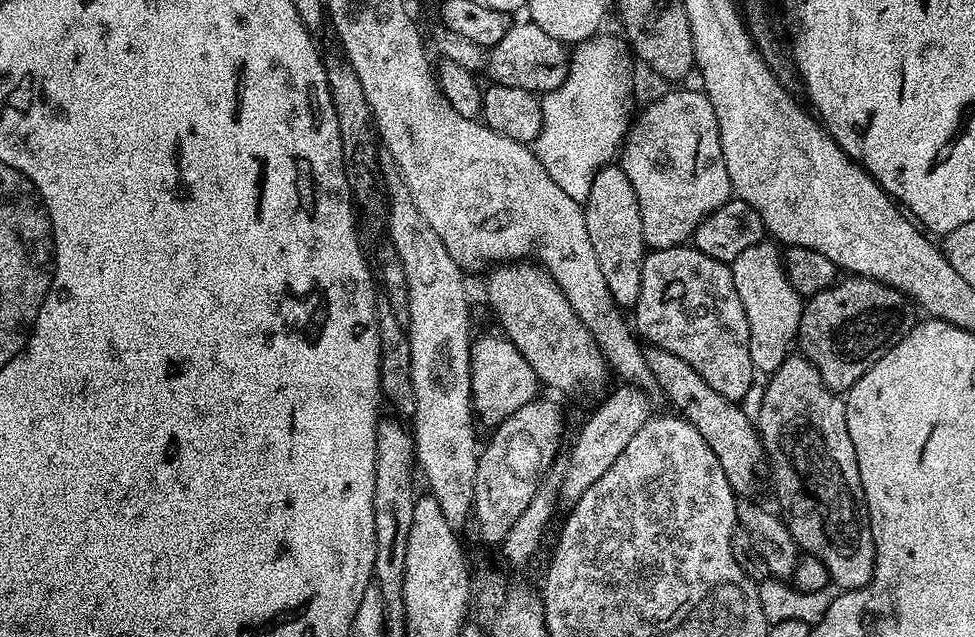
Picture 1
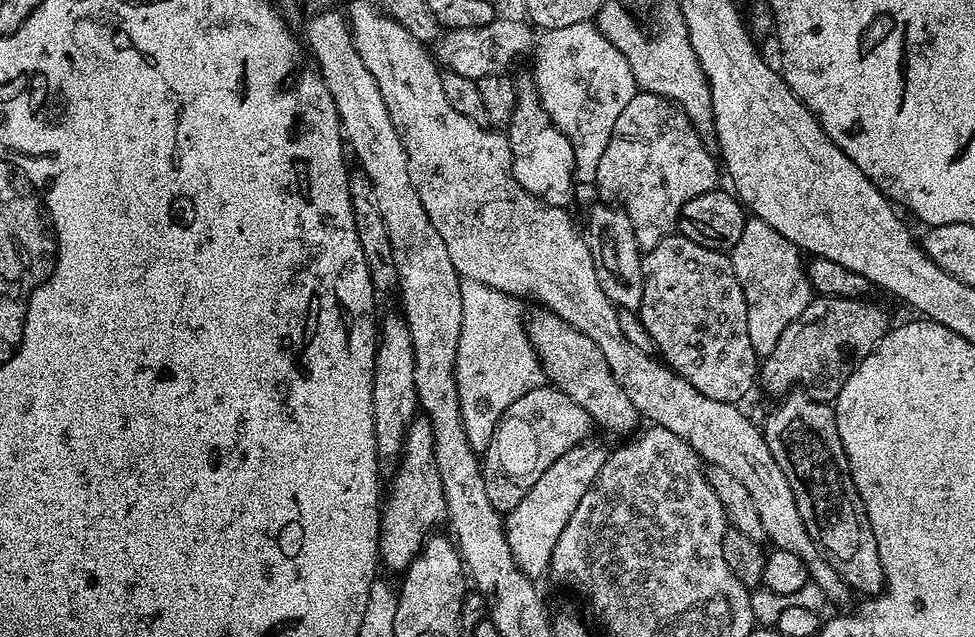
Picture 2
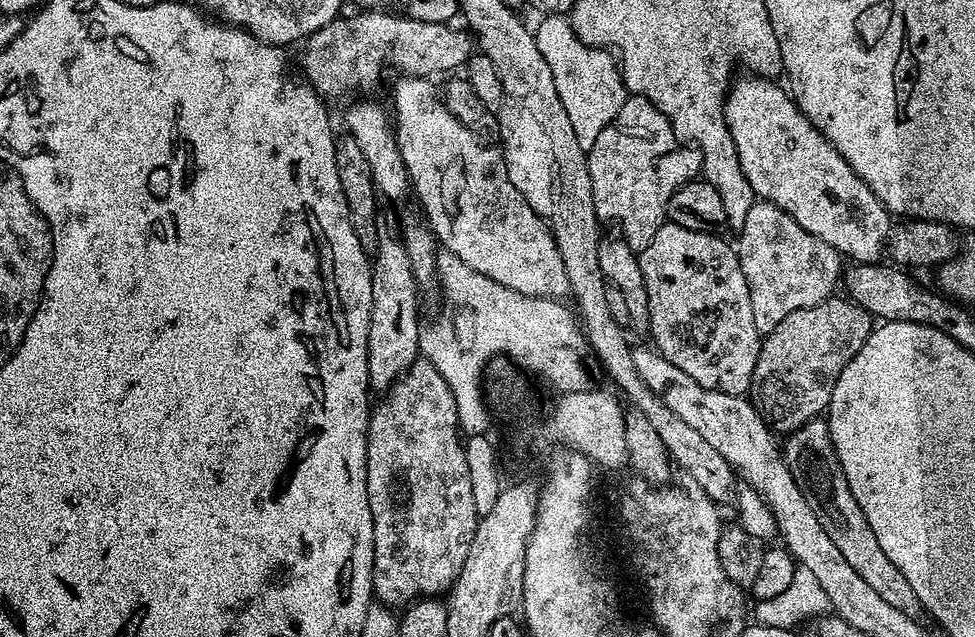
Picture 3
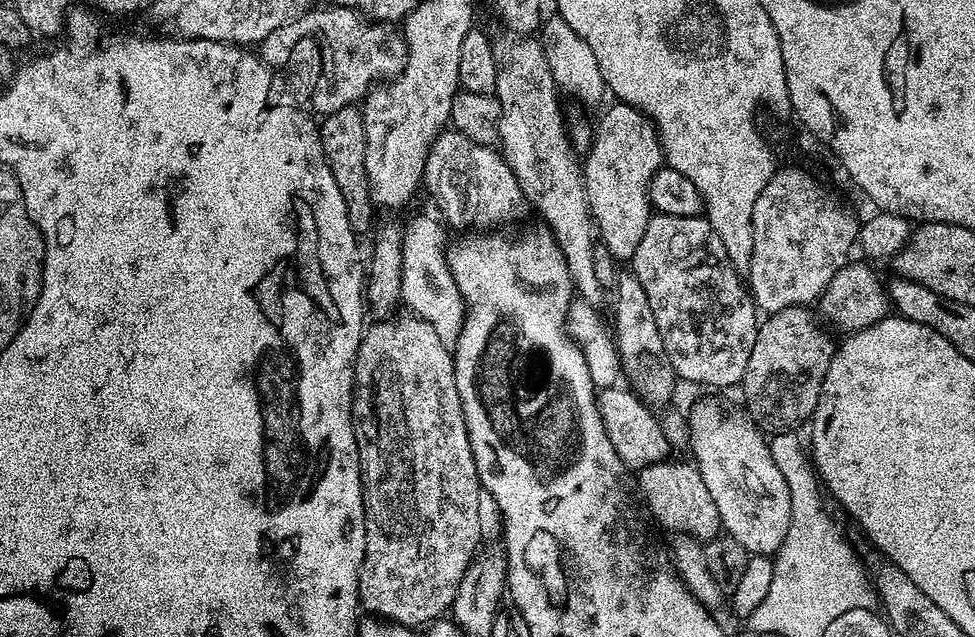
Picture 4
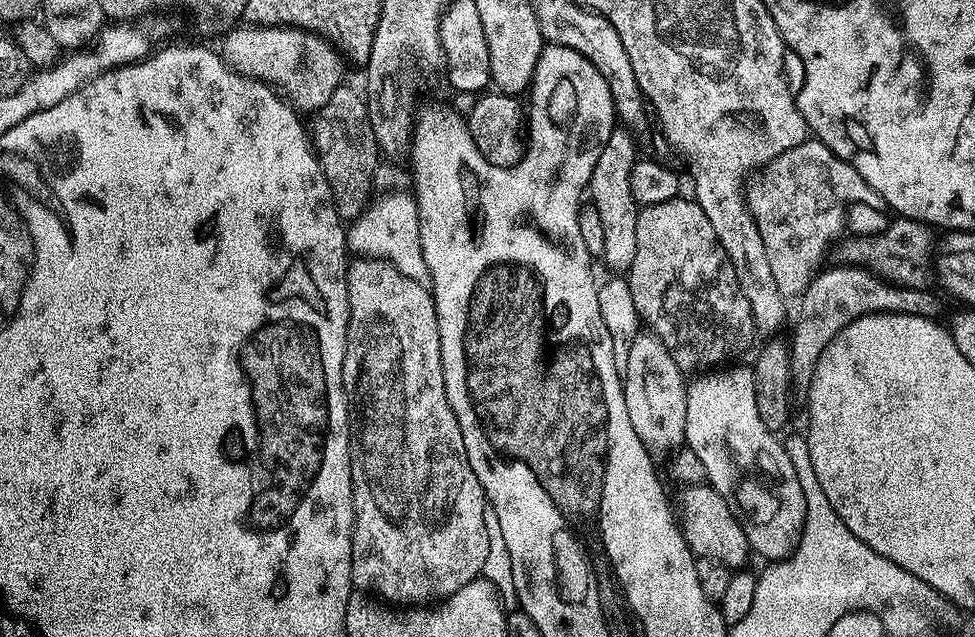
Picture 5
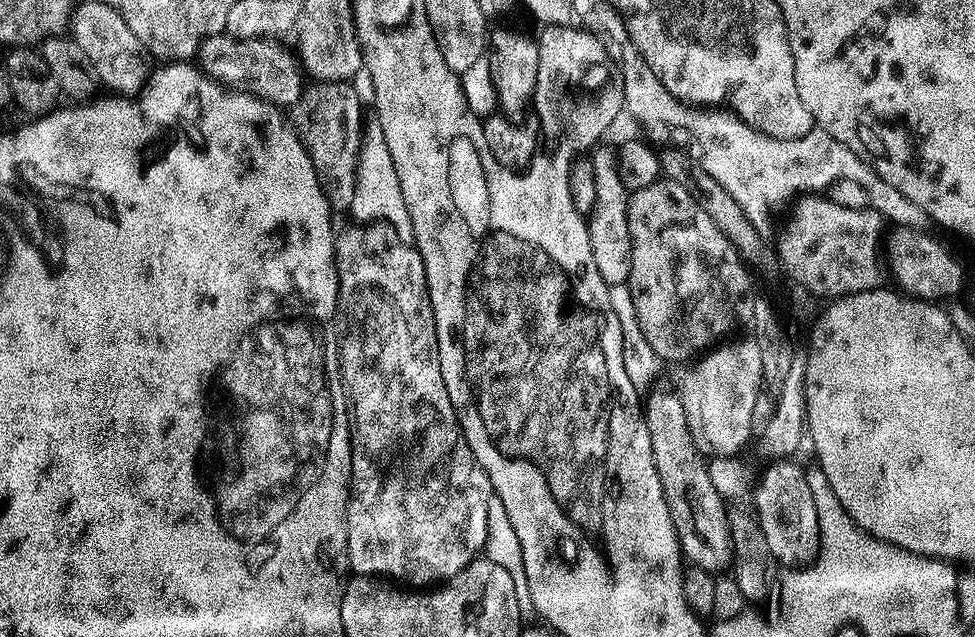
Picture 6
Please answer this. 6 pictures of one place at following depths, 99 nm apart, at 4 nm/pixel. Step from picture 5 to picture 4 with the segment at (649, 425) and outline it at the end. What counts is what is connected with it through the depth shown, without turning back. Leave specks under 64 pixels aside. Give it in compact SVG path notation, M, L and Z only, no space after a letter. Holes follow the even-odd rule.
M635 274L621 275L614 291L616 298L616 332L614 344L621 365L632 376L636 383L635 391L649 405L664 404L676 392L678 377L672 369L670 358L666 354L666 346L662 346L662 334L658 334L658 322L654 322L654 310L650 307L650 298L646 298L646 290L642 290L642 282L638 282Z

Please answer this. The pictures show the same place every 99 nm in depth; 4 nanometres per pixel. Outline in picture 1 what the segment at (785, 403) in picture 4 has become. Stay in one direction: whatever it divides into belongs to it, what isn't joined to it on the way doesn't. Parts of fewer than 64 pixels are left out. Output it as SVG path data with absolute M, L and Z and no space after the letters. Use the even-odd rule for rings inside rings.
M849 275L832 287L818 294L807 297L804 312L800 315L798 348L810 363L816 367L822 382L828 389L837 394L847 393L848 389L882 358L882 354L890 351L918 323L918 309L907 296L894 290L888 284L880 284L876 280L867 280L865 276Z

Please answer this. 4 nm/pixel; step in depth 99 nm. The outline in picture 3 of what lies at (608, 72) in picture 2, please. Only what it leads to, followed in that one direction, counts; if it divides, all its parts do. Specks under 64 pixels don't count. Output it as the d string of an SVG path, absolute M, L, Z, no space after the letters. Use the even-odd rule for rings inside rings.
M549 13L542 19L544 20L538 26L535 25L534 38L550 68L555 89L569 115L578 144L586 152L592 148L598 134L617 116L618 110L627 100L628 91L615 57L611 57L607 49L590 47L578 39L571 21L561 13Z

